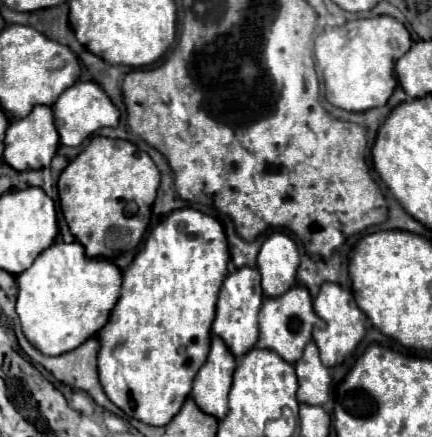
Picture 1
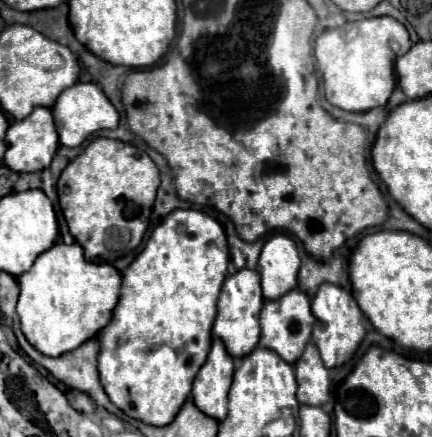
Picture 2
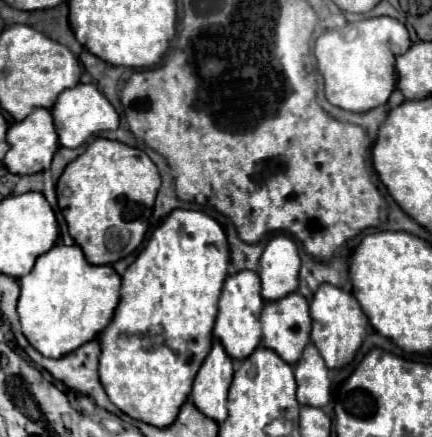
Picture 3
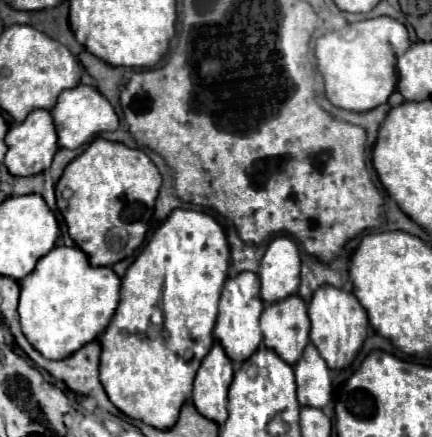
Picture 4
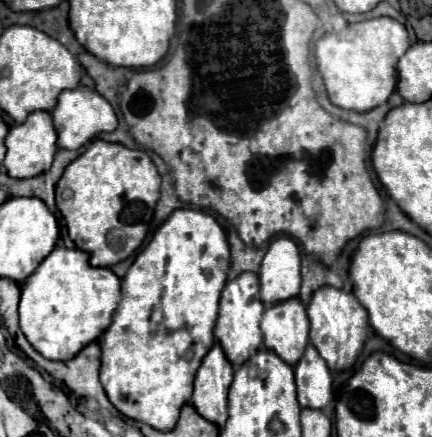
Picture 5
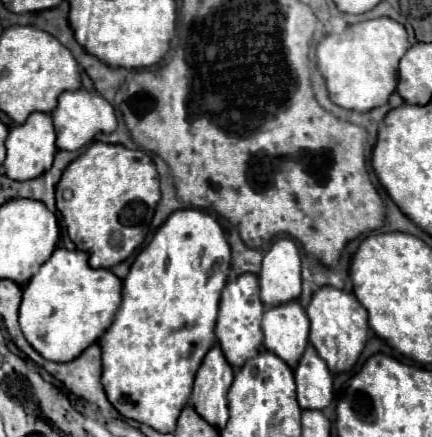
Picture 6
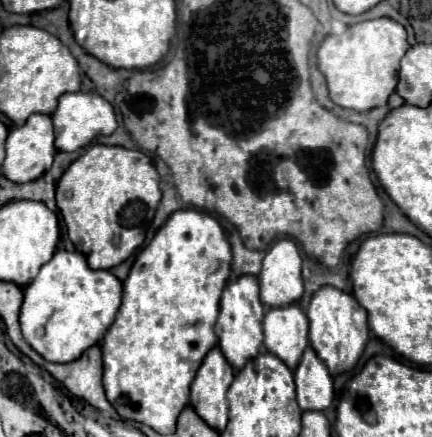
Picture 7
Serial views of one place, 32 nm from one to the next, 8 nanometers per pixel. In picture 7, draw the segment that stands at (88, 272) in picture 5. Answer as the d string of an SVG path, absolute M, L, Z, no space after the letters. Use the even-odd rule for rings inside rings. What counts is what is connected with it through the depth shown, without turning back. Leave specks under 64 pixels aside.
M56 250L54 256L40 268L38 276L24 286L24 302L20 308L20 326L26 342L48 362L72 362L80 354L98 344L110 328L122 300L122 282L110 270L92 270L82 252Z

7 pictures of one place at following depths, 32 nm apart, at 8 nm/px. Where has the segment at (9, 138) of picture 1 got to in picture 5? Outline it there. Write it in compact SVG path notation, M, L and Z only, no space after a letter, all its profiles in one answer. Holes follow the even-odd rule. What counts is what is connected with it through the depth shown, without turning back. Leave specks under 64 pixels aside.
M44 110L32 112L26 118L26 122L10 128L10 132L6 136L6 148L8 148L8 152L6 152L4 166L12 178L32 178L32 176L46 172L52 166L54 154L58 150L52 116Z

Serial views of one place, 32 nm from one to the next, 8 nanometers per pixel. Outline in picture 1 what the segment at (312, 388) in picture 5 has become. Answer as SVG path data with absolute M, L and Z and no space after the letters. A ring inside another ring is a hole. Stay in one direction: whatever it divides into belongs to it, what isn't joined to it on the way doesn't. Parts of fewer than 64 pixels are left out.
M310 342L304 348L304 356L294 364L298 376L298 402L322 406L330 396L330 372L322 364L318 348Z

